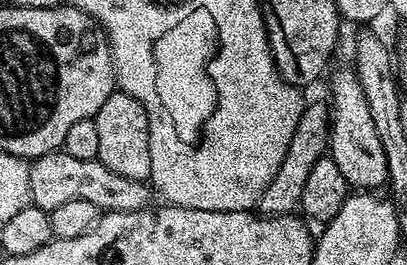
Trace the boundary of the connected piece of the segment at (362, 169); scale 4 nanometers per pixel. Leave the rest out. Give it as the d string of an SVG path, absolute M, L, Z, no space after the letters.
M351 69L344 70L341 74L336 74L332 78L332 102L330 101L330 156L334 160L334 164L338 164L338 168L342 172L342 176L346 176L349 187L355 188L360 192L372 192L377 188L383 187L388 181L388 169L386 168L386 152L382 152L382 140L378 140L378 132L374 129L374 119L370 116L370 104L366 104L366 96L360 87L360 81L356 79L355 73Z

